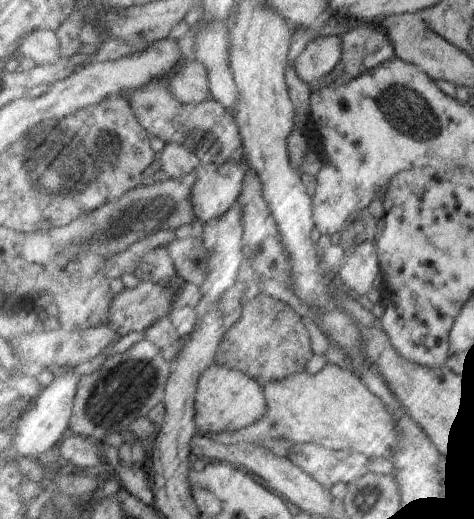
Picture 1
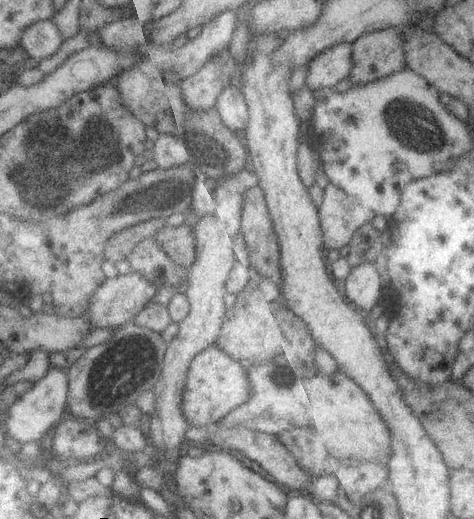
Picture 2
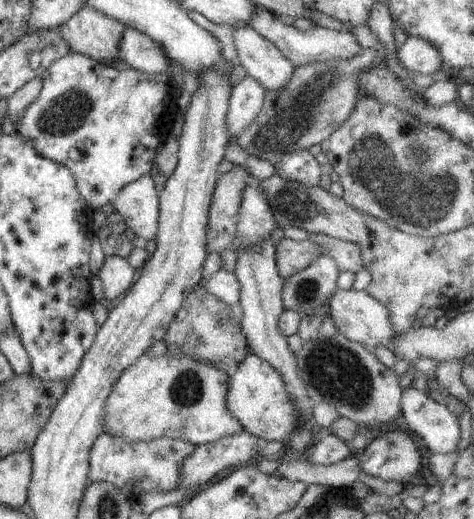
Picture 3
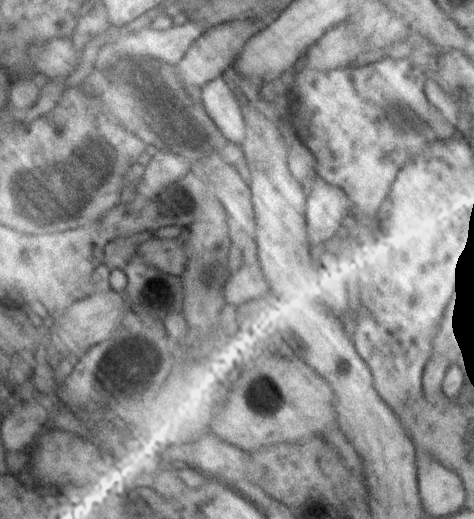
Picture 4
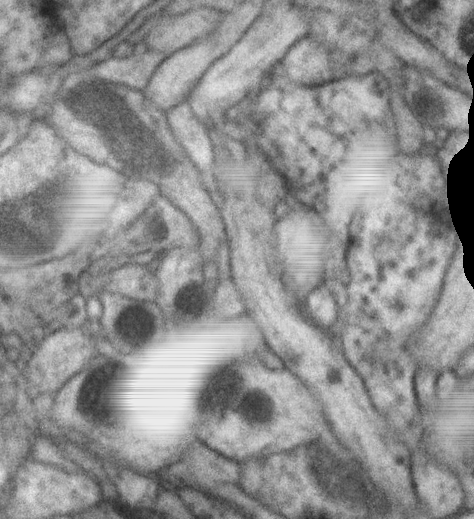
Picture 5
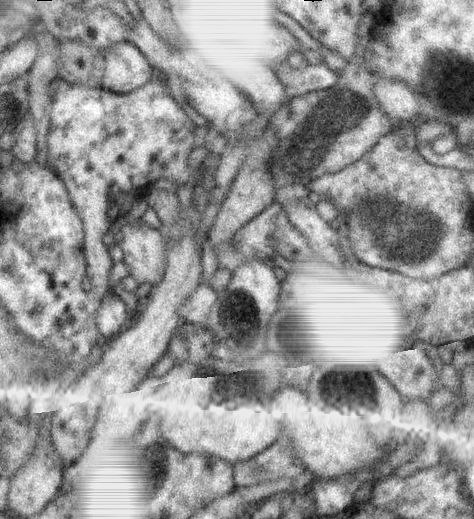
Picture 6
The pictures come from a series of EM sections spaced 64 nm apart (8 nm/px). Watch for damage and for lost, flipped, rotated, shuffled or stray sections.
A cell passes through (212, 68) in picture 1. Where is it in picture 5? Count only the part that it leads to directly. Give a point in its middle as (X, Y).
(193, 136)

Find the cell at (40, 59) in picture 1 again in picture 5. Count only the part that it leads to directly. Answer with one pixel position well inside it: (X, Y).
(28, 92)

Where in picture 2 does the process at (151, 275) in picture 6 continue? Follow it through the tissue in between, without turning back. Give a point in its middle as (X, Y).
(341, 217)

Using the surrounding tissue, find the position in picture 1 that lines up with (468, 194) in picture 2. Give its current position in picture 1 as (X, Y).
(462, 181)

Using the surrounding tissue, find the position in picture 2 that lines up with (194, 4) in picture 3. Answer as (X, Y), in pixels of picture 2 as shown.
(285, 17)

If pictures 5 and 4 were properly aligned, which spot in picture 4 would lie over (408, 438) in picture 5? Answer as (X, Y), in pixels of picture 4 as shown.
(413, 434)

